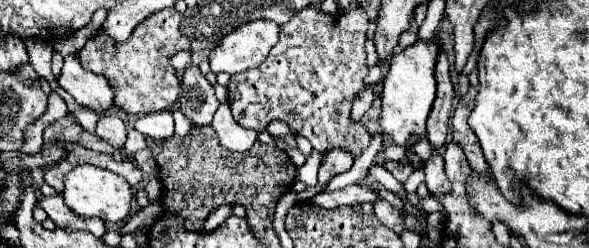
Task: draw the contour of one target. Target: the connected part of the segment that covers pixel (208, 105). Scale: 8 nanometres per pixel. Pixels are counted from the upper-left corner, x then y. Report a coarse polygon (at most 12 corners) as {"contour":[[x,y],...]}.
{"contour":[[197,66],[181,78],[179,110],[193,128],[211,124],[219,100]]}

